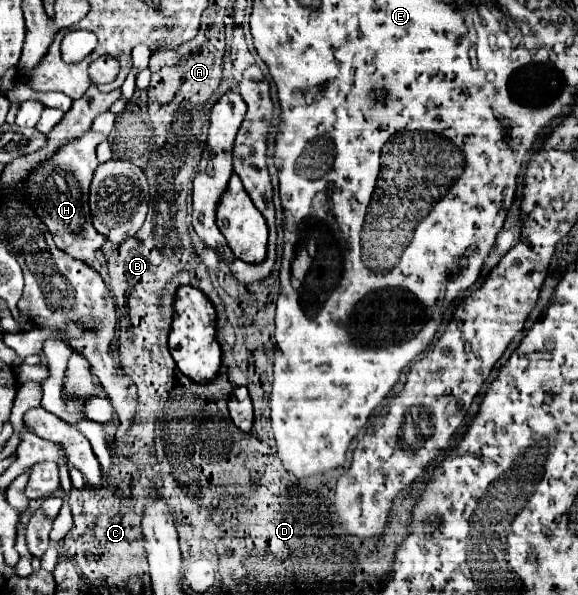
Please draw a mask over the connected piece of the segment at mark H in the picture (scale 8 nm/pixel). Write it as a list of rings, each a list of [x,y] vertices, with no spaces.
[[[88,130],[82,138],[74,138],[74,142],[66,142],[50,162],[42,162],[36,170],[30,172],[30,178],[24,182],[26,196],[38,196],[38,218],[46,224],[54,242],[60,250],[66,250],[72,258],[82,260],[84,264],[92,264],[96,250],[102,248],[106,238],[98,234],[90,222],[88,210],[88,186],[92,182],[94,170],[98,168],[96,146],[106,140],[104,134]]]

